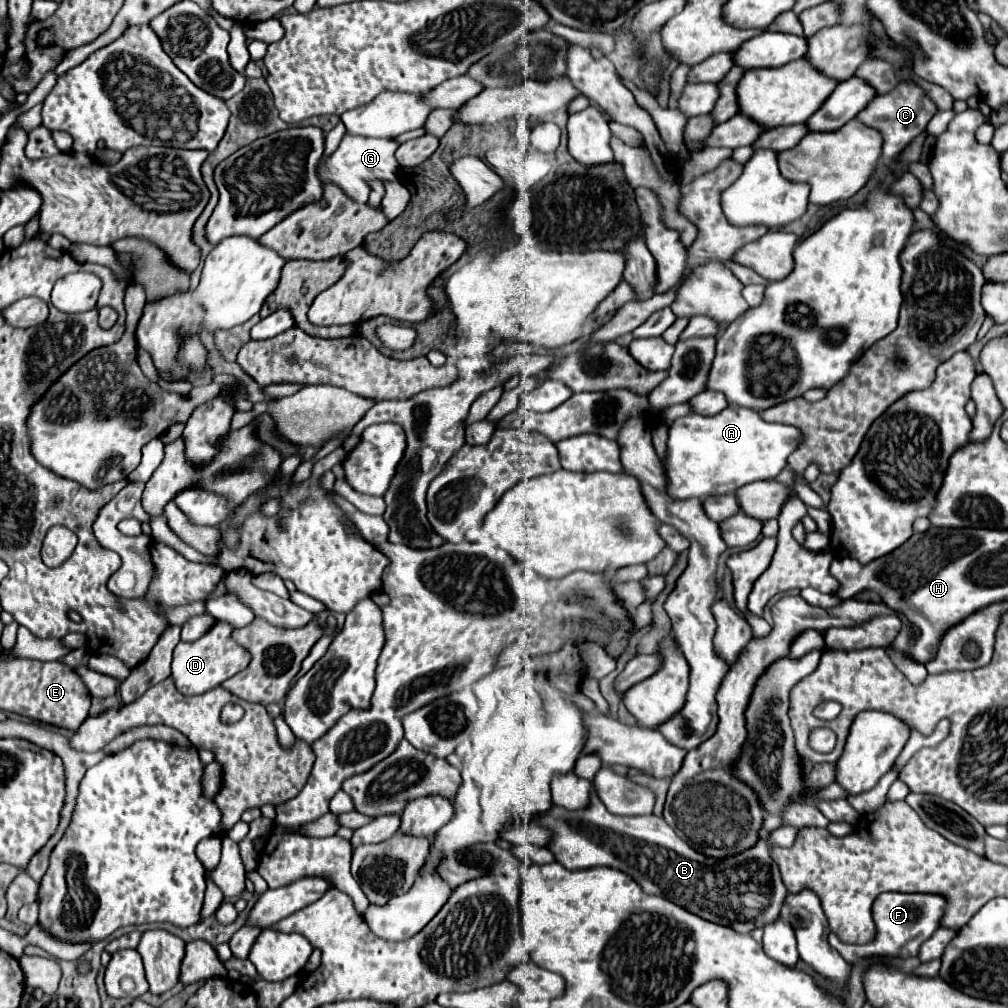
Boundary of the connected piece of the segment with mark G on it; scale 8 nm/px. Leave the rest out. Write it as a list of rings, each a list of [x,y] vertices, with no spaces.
[[[346,134],[340,142],[340,146],[336,148],[334,154],[326,156],[320,166],[318,166],[318,174],[324,182],[332,182],[336,186],[340,186],[340,190],[344,190],[344,194],[348,198],[352,198],[354,202],[366,202],[368,194],[370,194],[370,182],[372,180],[380,180],[380,182],[396,182],[398,180],[398,164],[396,164],[396,152],[398,144],[394,140],[386,140],[386,138],[362,138],[362,136],[350,136]]]

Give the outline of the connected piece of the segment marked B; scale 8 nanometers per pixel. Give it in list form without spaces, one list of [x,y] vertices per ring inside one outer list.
[[[592,786],[590,792],[590,802],[584,808],[578,810],[566,810],[562,806],[552,806],[550,810],[538,814],[534,818],[536,826],[544,826],[548,830],[552,830],[552,842],[548,846],[548,850],[552,850],[556,862],[560,862],[562,866],[566,866],[568,870],[582,870],[582,868],[594,868],[594,866],[610,866],[610,868],[618,868],[626,874],[630,874],[646,894],[656,894],[662,898],[672,900],[674,904],[680,904],[682,908],[690,910],[692,914],[722,924],[722,926],[730,926],[732,930],[740,932],[740,934],[750,934],[756,928],[764,928],[768,922],[776,922],[780,918],[780,904],[784,902],[788,890],[782,884],[778,866],[772,858],[772,846],[792,846],[794,838],[796,838],[796,828],[792,826],[784,826],[778,828],[774,832],[768,834],[768,838],[760,838],[756,846],[728,856],[724,860],[718,858],[708,858],[706,854],[700,854],[696,848],[688,846],[688,842],[684,842],[684,838],[680,838],[666,822],[664,818],[658,818],[654,814],[650,816],[616,816],[610,814],[604,806],[604,802],[600,802],[600,798],[596,798],[596,788]]]

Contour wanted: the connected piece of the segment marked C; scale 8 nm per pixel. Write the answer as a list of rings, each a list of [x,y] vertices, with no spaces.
[[[900,82],[894,90],[890,90],[888,94],[882,94],[882,96],[876,96],[866,108],[864,112],[860,112],[856,118],[878,130],[884,138],[884,148],[882,148],[882,156],[884,160],[894,160],[924,128],[926,124],[930,122],[930,118],[936,114],[936,106],[932,104],[932,100],[922,92],[920,86],[916,84],[906,84],[906,82]]]

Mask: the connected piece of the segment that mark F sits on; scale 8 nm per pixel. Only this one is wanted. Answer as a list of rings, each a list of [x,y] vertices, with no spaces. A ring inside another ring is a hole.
[[[884,892],[874,900],[874,922],[876,922],[876,938],[864,946],[852,946],[838,940],[836,934],[828,936],[828,942],[844,956],[846,962],[862,962],[868,958],[910,958],[918,954],[918,946],[932,936],[942,918],[946,900],[936,894],[900,894],[900,892]]]

